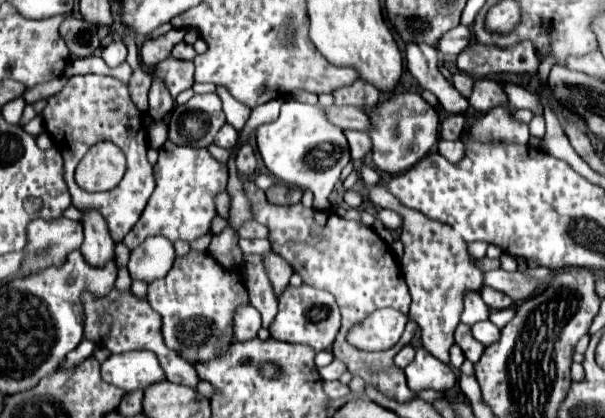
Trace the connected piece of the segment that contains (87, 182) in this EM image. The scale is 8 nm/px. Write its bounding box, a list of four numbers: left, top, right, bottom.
[79,142,125,192]

